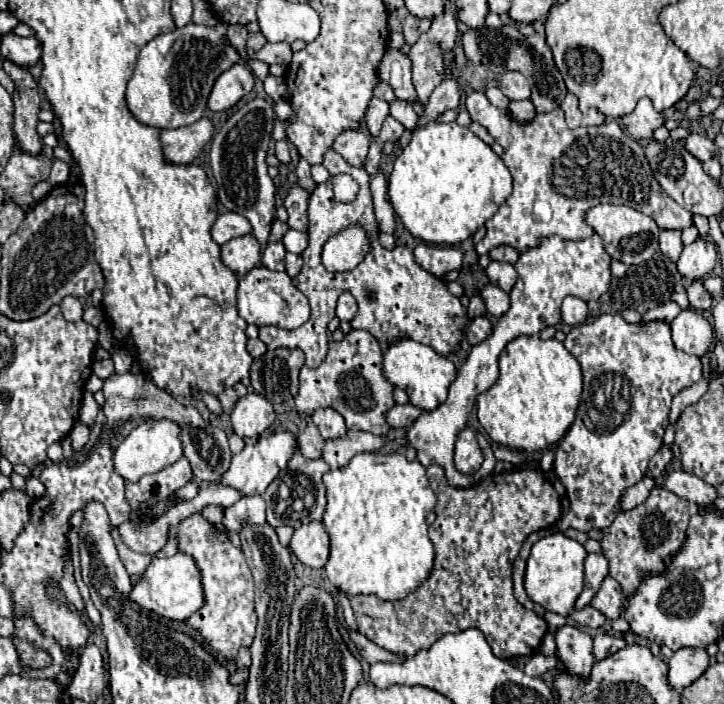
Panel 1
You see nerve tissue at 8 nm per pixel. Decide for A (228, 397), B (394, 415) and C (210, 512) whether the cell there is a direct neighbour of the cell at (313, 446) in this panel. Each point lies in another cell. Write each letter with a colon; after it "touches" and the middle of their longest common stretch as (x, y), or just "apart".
A: apart
B: apart
C: apart

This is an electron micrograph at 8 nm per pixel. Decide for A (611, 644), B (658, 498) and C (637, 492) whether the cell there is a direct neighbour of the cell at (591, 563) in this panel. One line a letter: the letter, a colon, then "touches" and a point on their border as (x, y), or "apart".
A: apart
B: touches (607, 561)
C: apart

